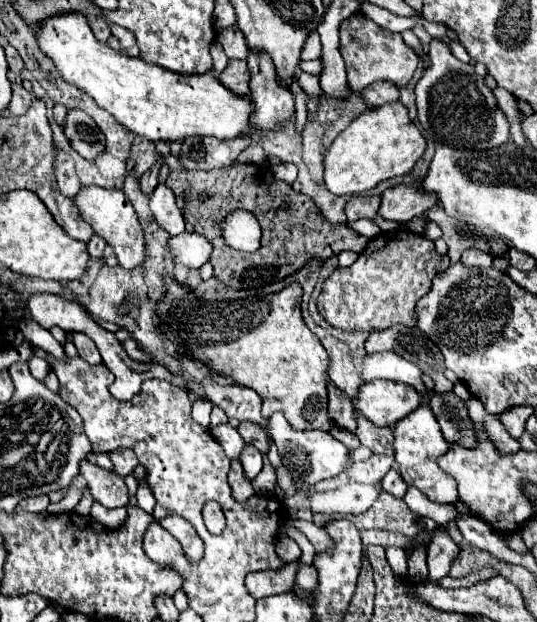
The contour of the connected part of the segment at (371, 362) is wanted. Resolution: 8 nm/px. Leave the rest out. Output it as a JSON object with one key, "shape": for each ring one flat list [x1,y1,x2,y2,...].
{"shape":[[382,352,382,354,368,356,362,380,364,382,394,380,394,382,402,382,402,384,416,388,422,396,426,396,426,392,428,392,424,382,422,382,420,368,416,368,414,364,410,364,408,360,404,360,396,352]]}

